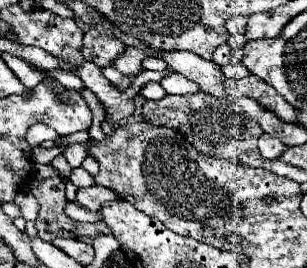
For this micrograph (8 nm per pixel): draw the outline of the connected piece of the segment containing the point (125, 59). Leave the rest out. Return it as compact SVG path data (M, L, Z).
M127 49L123 57L115 59L115 65L113 65L113 67L115 67L119 73L123 73L125 77L129 77L129 75L135 75L135 73L141 71L141 61L143 61L145 57L147 57L145 51Z

